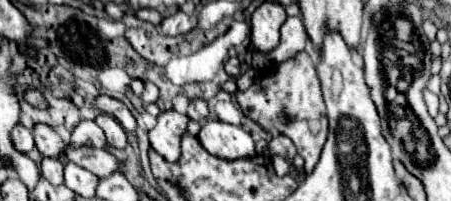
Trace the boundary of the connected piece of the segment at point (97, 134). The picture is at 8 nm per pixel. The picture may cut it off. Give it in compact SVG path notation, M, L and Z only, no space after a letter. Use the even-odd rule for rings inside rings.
M81 121L73 133L71 133L71 145L73 147L97 147L97 149L105 149L107 141L105 141L105 133L101 131L101 127L95 121Z

